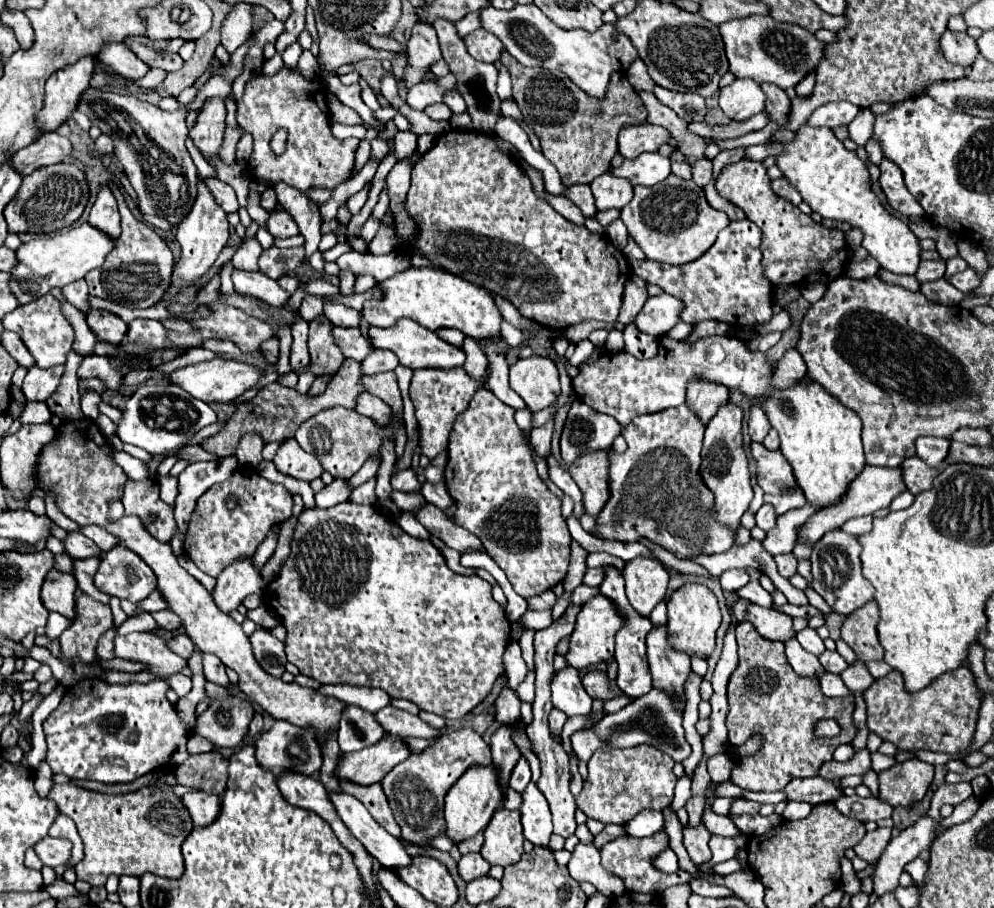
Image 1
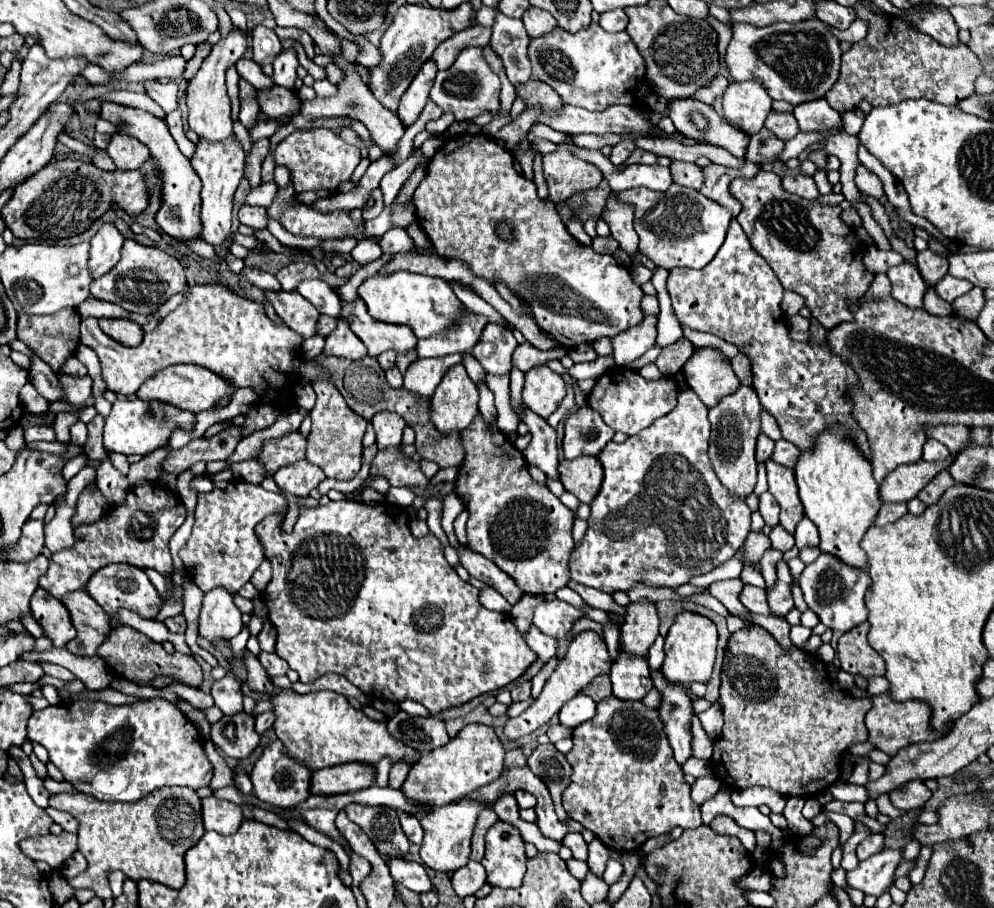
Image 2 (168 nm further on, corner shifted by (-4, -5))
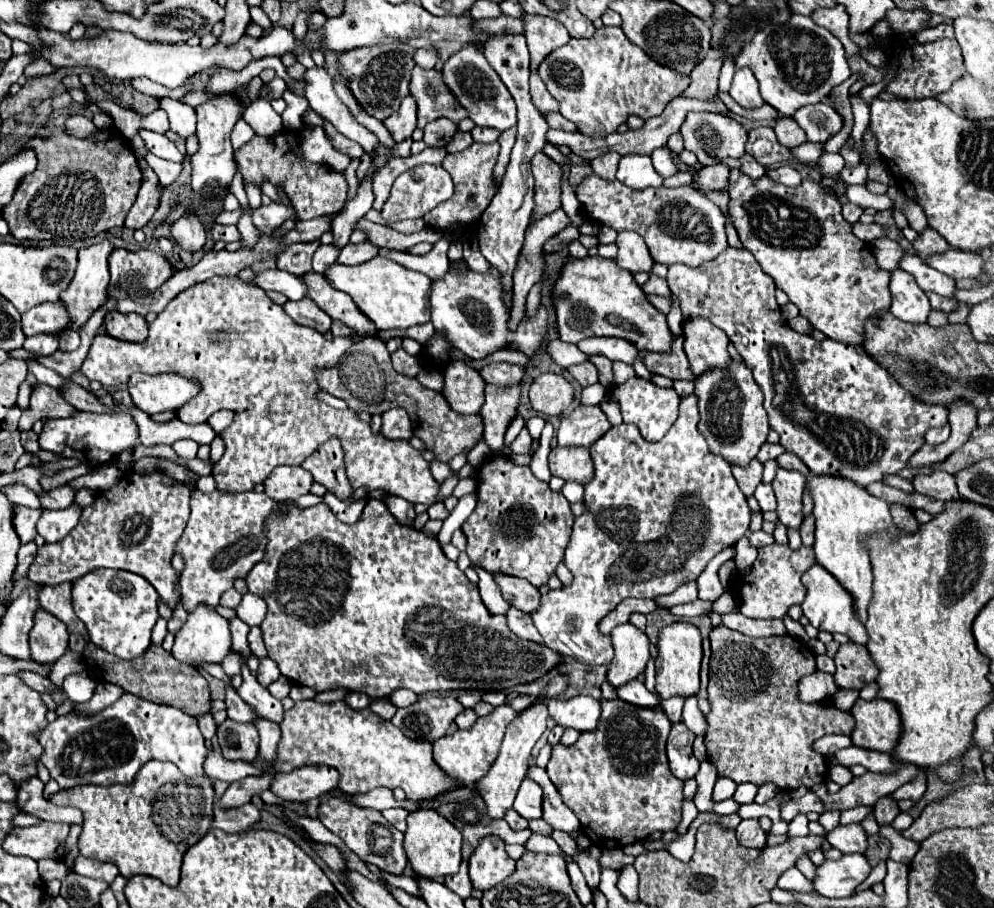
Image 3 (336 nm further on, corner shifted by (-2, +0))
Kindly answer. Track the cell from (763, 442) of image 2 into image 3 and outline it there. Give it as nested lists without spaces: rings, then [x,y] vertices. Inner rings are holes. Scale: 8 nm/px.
[[[764,443],[764,445],[760,447],[756,459],[758,459],[760,463],[764,463],[764,461],[768,461],[768,459],[776,459],[780,453],[784,453],[784,447],[782,447],[780,443]]]

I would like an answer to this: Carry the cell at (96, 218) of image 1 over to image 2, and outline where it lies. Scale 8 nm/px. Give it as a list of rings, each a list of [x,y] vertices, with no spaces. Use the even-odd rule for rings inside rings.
[[[104,224],[98,230],[98,234],[90,240],[88,270],[92,278],[104,276],[118,264],[122,244],[124,244],[124,236],[112,224]]]

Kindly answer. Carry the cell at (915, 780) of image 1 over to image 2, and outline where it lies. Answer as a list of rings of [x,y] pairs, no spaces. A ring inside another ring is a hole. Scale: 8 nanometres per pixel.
[[[912,780],[910,784],[904,784],[902,788],[890,792],[890,802],[900,810],[916,810],[922,808],[930,796],[932,792],[924,786],[922,780]]]

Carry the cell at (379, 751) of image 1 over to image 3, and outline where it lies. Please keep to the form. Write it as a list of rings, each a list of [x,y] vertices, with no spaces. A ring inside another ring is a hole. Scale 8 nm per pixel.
[[[312,765],[294,769],[290,773],[276,773],[270,789],[282,801],[310,801],[322,793],[338,789],[338,781],[340,773],[336,773],[332,767]]]

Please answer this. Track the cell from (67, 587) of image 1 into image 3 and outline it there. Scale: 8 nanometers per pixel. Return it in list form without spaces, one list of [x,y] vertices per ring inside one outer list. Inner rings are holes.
[[[42,607],[36,609],[34,615],[34,627],[30,631],[30,649],[32,657],[38,663],[52,665],[56,659],[60,659],[68,649],[68,629],[60,619],[54,615],[48,615]]]

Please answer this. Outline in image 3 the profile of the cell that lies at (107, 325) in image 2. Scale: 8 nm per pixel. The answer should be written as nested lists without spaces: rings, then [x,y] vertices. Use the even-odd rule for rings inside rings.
[[[108,311],[102,325],[108,335],[122,341],[144,341],[148,337],[148,323],[142,315],[136,313],[120,315],[120,311]]]

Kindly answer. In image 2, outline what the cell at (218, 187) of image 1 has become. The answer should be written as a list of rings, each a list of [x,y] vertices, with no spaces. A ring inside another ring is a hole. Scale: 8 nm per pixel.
[[[242,206],[238,212],[238,218],[242,224],[254,228],[254,230],[264,230],[268,226],[268,214],[266,208],[262,206]]]

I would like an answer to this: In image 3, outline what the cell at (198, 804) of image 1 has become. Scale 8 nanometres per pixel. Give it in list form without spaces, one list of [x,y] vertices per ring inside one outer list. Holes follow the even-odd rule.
[[[252,803],[244,807],[232,807],[232,809],[222,809],[216,805],[212,827],[222,829],[226,833],[240,833],[250,829],[258,819],[260,819],[260,811]]]

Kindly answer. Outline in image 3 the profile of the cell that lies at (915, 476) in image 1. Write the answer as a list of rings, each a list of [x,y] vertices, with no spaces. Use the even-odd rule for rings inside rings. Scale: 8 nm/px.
[[[936,469],[936,471],[928,473],[928,475],[924,475],[924,473],[916,475],[912,485],[914,485],[914,491],[918,491],[922,495],[928,495],[932,499],[946,501],[946,499],[960,497],[954,477],[950,473],[946,473],[946,471],[940,471],[940,469]]]

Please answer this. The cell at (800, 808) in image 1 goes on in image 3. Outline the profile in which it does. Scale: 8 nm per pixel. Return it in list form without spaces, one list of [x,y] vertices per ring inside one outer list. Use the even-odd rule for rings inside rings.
[[[744,783],[744,785],[738,785],[738,789],[736,789],[736,793],[734,793],[734,799],[736,799],[738,803],[752,803],[754,797],[756,797],[756,793],[758,793],[758,787],[756,787],[756,785]]]

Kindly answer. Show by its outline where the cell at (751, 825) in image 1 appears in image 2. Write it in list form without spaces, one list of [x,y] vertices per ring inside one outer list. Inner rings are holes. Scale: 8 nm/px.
[[[608,696],[604,700],[598,702],[598,712],[594,716],[594,720],[588,720],[586,724],[580,724],[578,728],[574,728],[574,736],[572,736],[572,750],[566,754],[566,760],[568,764],[572,766],[572,774],[570,774],[570,784],[566,786],[566,790],[562,792],[562,806],[564,810],[568,812],[568,816],[572,820],[578,820],[580,824],[584,824],[590,832],[594,832],[594,836],[610,850],[618,850],[618,852],[624,852],[624,850],[638,850],[642,848],[642,844],[650,838],[656,838],[664,832],[670,832],[672,828],[680,826],[682,830],[690,830],[690,828],[698,828],[702,824],[700,820],[700,808],[692,802],[690,798],[690,786],[684,782],[684,772],[682,768],[678,768],[678,762],[674,760],[672,752],[670,752],[670,744],[668,744],[668,738],[664,734],[664,724],[660,720],[660,714],[656,708],[648,708],[644,706],[642,702],[626,702],[626,700],[618,700],[616,696]]]

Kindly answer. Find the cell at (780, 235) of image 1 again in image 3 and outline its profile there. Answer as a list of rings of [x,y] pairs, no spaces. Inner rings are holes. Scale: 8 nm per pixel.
[[[730,169],[728,191],[728,209],[740,241],[748,251],[754,253],[756,261],[774,279],[776,287],[790,297],[790,301],[800,309],[800,315],[804,315],[814,329],[822,331],[830,339],[860,345],[864,321],[890,307],[890,273],[878,267],[872,247],[852,233],[852,225],[842,217],[838,199],[828,195],[820,183],[804,181],[800,187],[786,187],[774,179],[768,179],[768,175],[750,179],[738,169]]]

